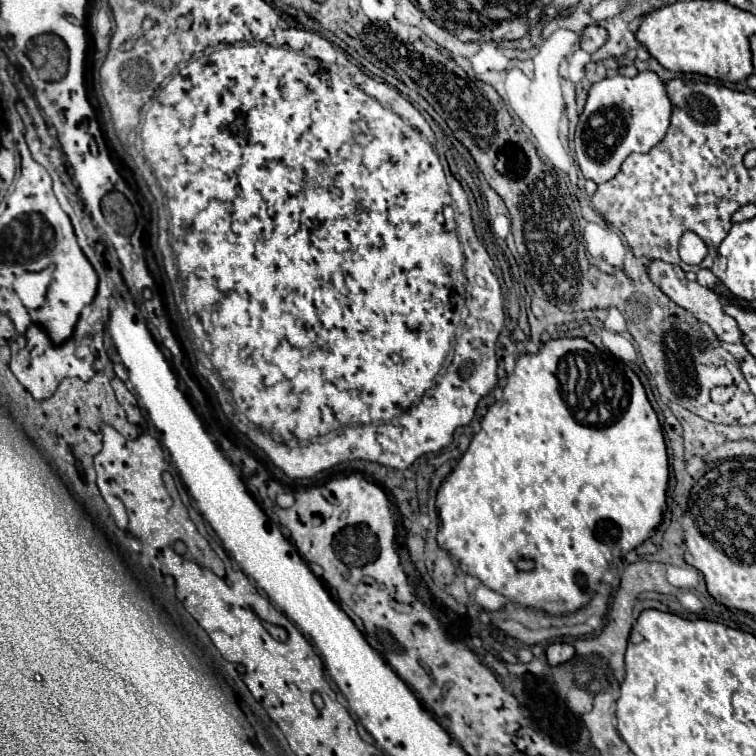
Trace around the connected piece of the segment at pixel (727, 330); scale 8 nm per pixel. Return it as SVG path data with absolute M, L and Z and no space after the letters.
M650 260L648 266L646 266L646 272L650 276L650 280L670 298L674 300L678 306L690 310L700 322L706 322L716 338L720 342L734 342L734 344L742 344L742 334L740 334L740 328L736 326L736 320L728 314L724 314L724 304L722 304L722 298L716 296L716 292L700 286L698 282L690 282L684 274L684 270L680 266L674 266L674 264L668 264L668 262L660 262L660 260Z

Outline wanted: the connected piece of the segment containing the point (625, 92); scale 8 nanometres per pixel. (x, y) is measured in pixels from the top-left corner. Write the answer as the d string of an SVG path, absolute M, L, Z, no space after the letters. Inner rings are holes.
M640 72L636 78L614 74L604 78L604 82L596 82L596 86L590 86L574 140L576 160L584 178L594 180L596 184L614 178L620 172L622 162L632 152L648 152L666 136L670 114L672 104L666 96L664 82L654 72ZM608 134L616 136L610 146L604 142Z

